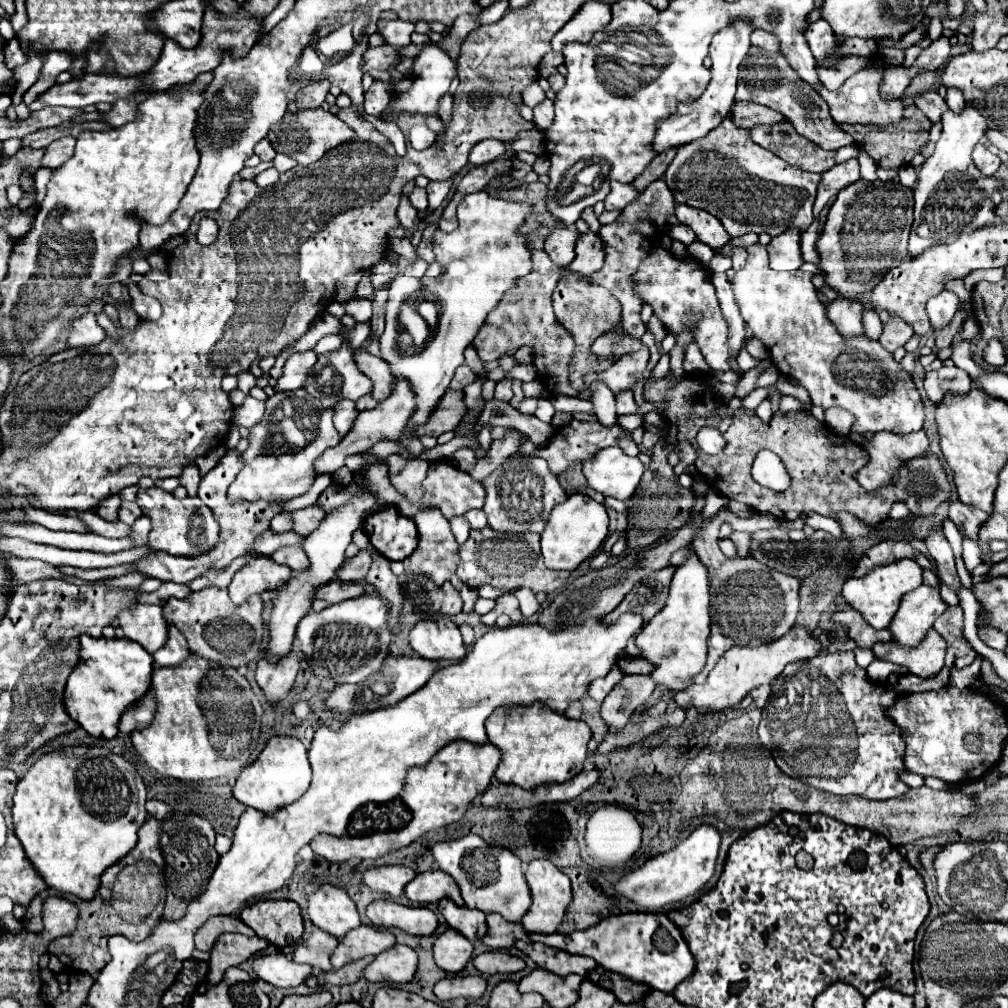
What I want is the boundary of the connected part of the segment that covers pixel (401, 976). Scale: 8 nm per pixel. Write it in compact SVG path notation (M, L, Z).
M396 944L374 958L368 968L364 968L364 978L368 982L388 982L406 984L414 978L418 966L418 956L410 946Z

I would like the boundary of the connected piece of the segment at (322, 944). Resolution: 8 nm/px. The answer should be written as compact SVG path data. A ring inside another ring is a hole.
M314 930L306 940L300 940L296 950L294 950L294 962L300 962L300 964L310 964L318 970L332 970L332 964L330 964L330 956L336 948L338 940L324 932L324 930Z

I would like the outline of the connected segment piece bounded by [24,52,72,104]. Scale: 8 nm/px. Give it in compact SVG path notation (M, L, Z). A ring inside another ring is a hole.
M48 52L44 66L40 70L38 82L24 94L24 104L30 104L40 92L46 92L52 84L56 84L56 76L60 72L66 72L72 64L72 54L70 52Z

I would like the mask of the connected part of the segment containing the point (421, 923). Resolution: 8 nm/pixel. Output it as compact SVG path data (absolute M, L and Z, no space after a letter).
M374 900L366 908L366 916L376 928L400 928L414 936L434 934L438 920L428 908L410 908L390 900Z

